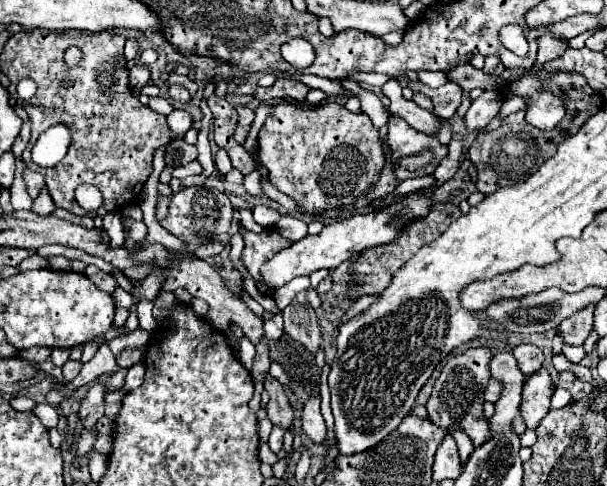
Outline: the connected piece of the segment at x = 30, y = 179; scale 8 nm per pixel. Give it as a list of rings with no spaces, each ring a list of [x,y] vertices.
[[[26,167],[23,172],[23,178],[30,197],[35,199],[45,185],[44,177],[40,173],[34,172]]]

